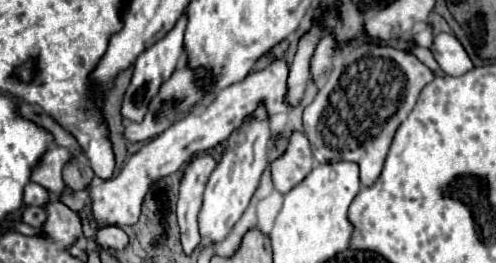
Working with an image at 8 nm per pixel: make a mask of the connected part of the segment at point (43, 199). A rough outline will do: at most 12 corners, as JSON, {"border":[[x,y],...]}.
{"border":[[28,184],[24,192],[26,206],[44,206],[50,192],[38,184]]}

